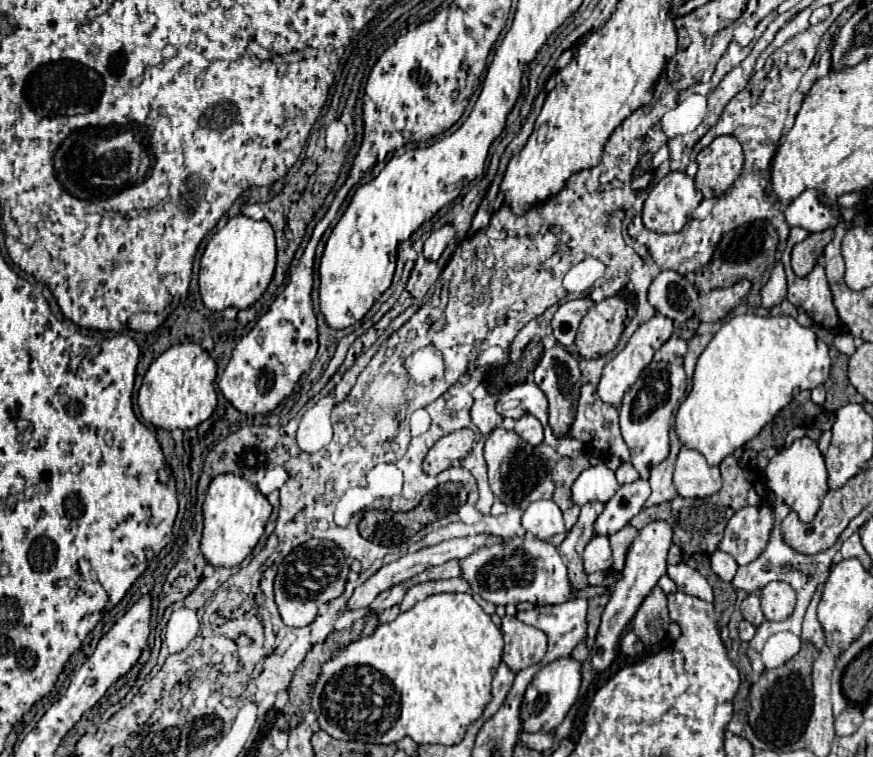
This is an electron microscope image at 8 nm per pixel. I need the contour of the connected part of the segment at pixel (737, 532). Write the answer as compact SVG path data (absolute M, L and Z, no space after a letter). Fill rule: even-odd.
M769 505L745 507L729 519L719 549L729 553L739 565L747 565L761 555L761 549L765 549L771 527L773 509Z

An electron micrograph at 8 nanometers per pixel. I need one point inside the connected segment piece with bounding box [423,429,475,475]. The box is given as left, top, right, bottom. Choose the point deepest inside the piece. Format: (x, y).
(453, 447)

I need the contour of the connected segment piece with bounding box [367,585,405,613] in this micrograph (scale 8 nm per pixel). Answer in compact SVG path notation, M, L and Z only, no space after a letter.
M395 585L395 587L387 589L385 593L379 593L377 599L375 599L367 609L373 611L373 613L383 613L385 609L389 609L389 607L393 607L393 605L399 605L403 595L405 595L405 589L403 589L401 585Z

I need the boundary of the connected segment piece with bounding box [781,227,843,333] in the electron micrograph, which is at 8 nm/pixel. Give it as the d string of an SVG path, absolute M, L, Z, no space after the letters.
M793 227L783 251L783 265L787 271L787 283L789 283L789 293L787 299L807 311L811 315L813 321L821 323L825 329L829 329L831 333L839 333L843 331L843 323L837 315L837 309L833 305L833 295L829 291L829 281L825 277L825 269L823 267L815 267L809 275L805 277L797 277L791 269L791 247L799 241L803 241L809 233L801 227Z

